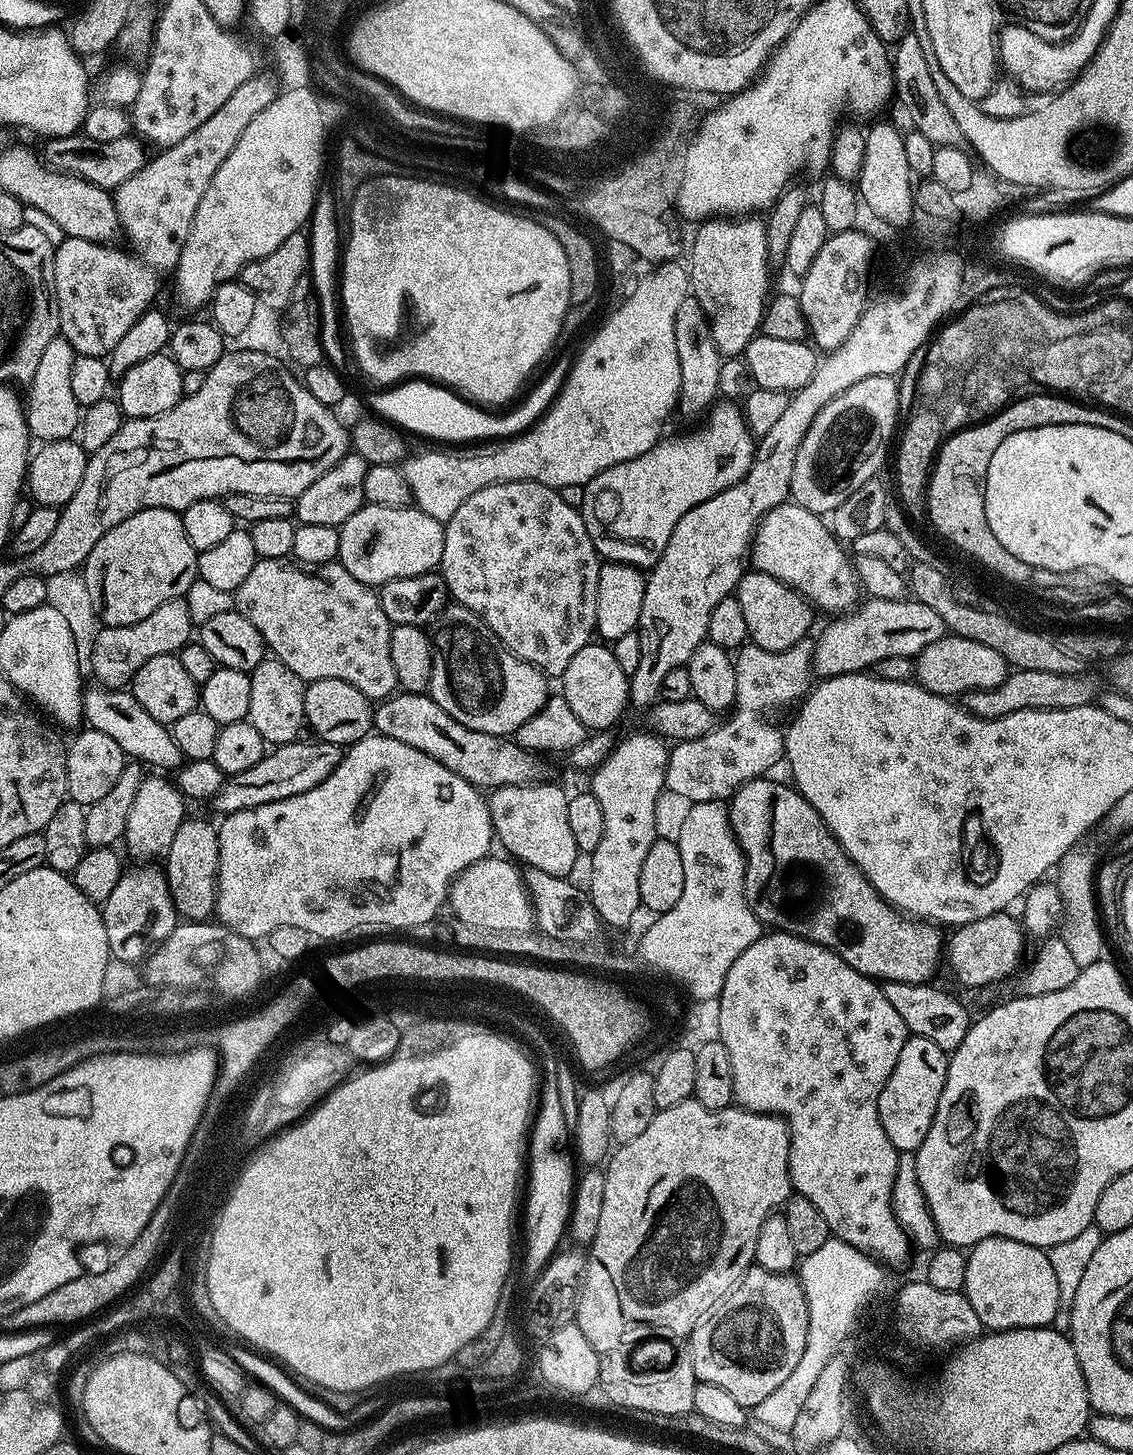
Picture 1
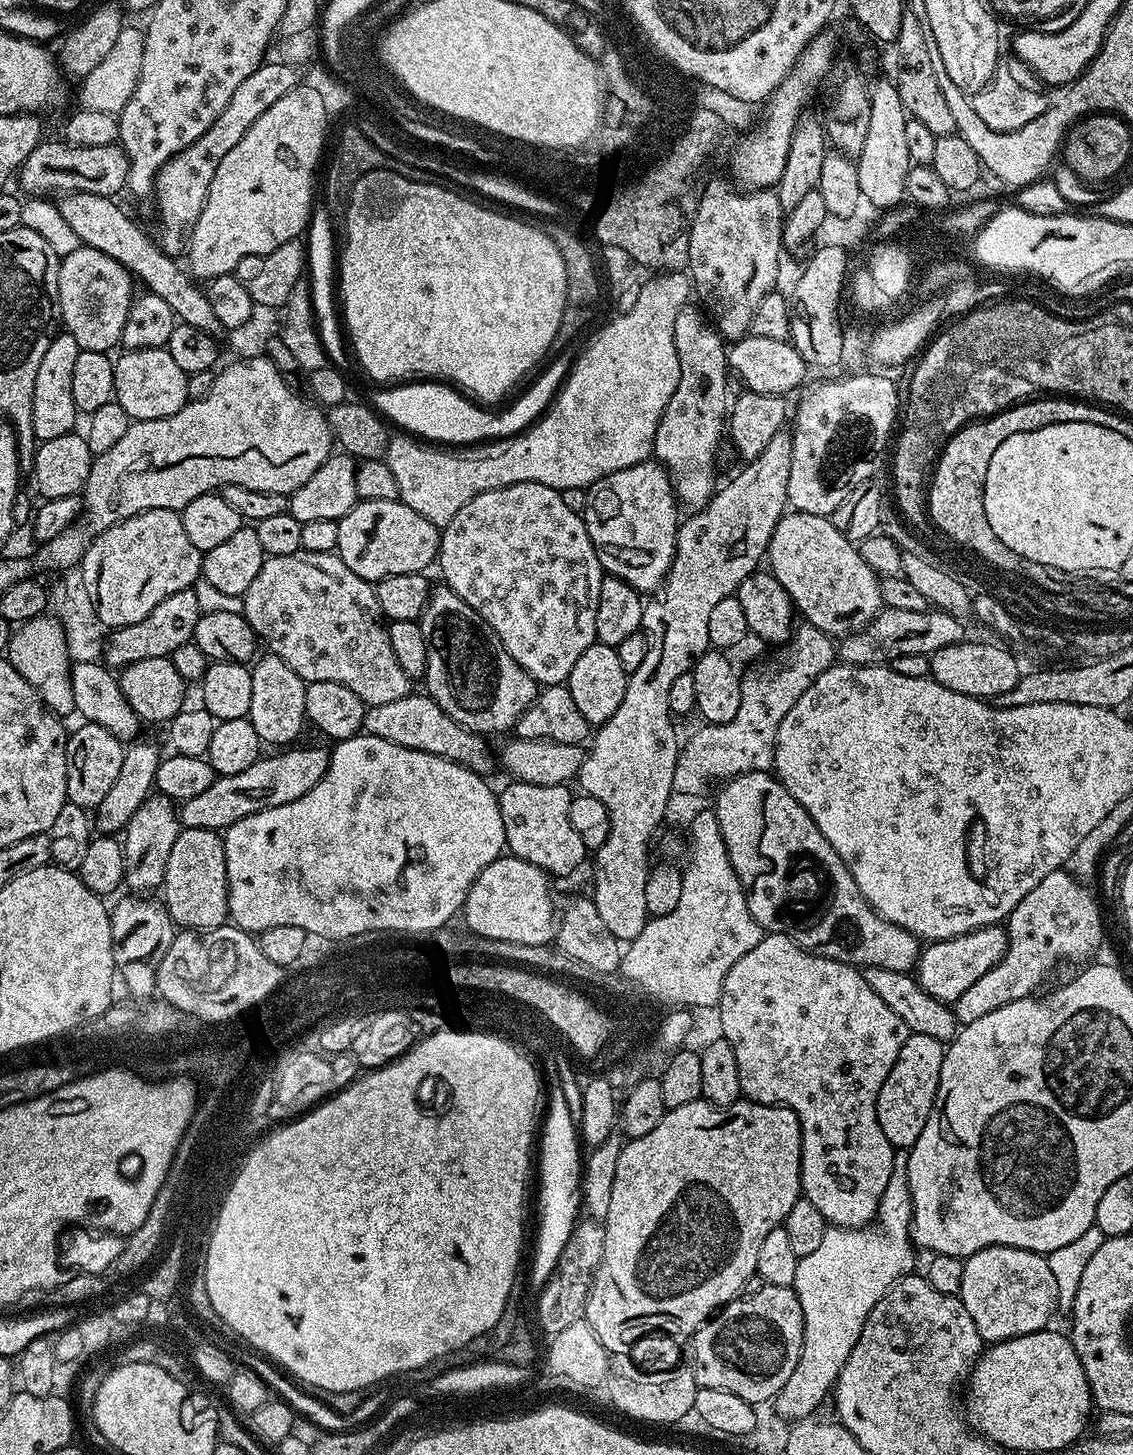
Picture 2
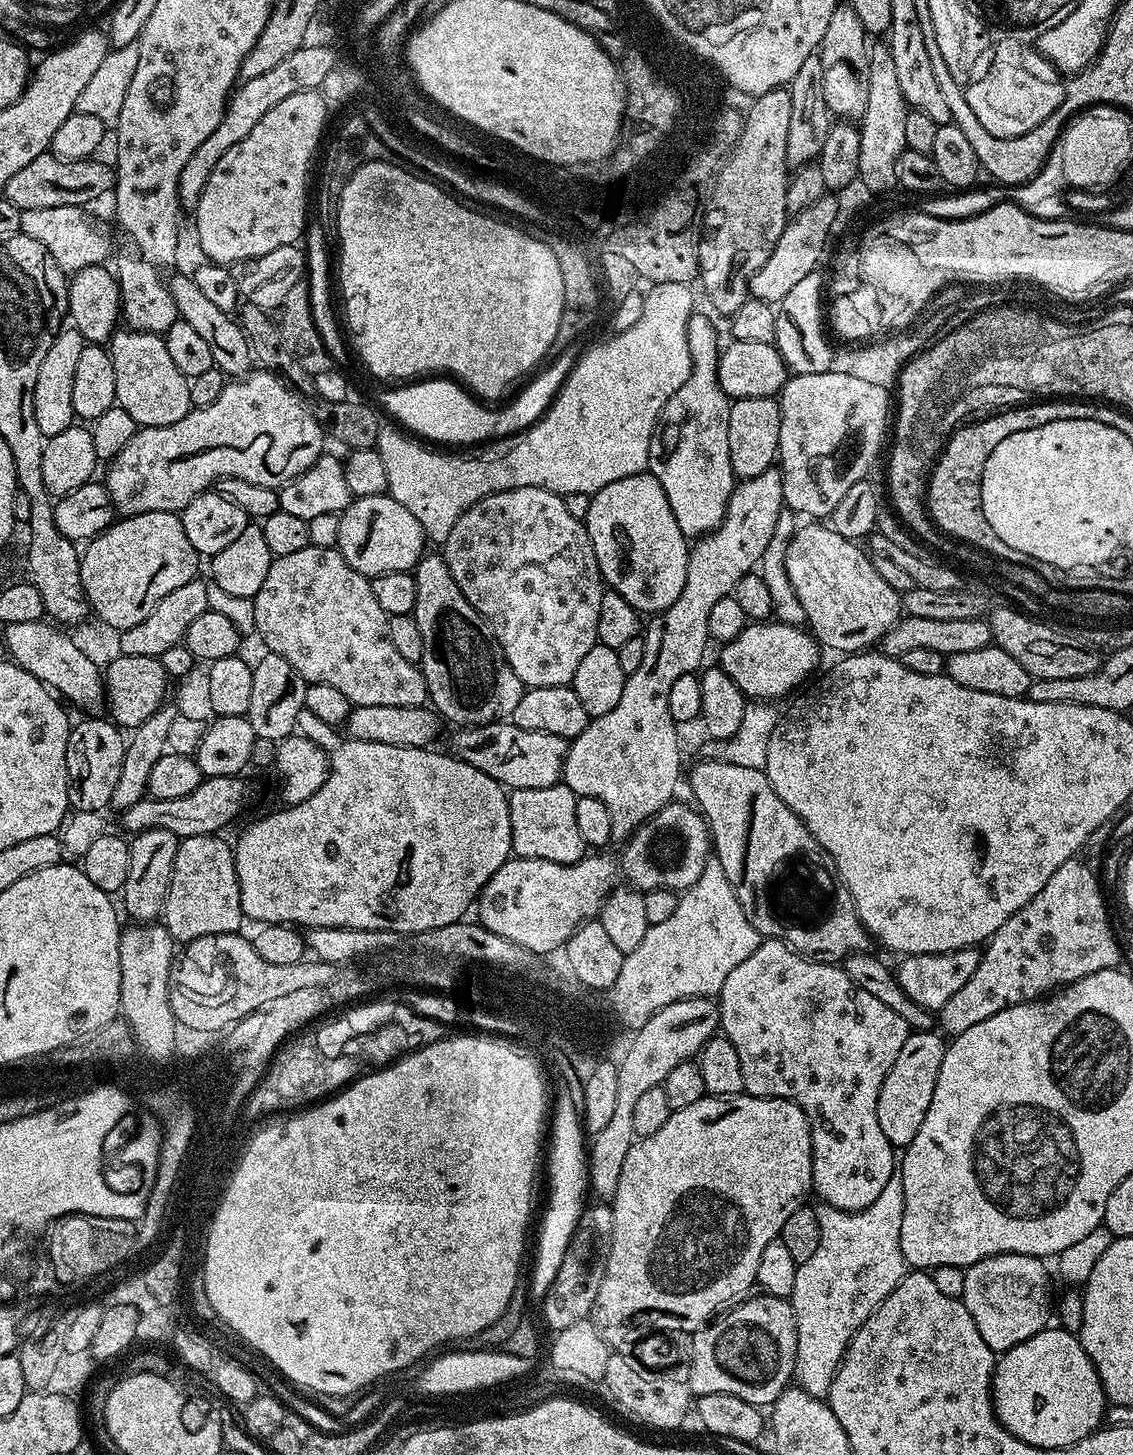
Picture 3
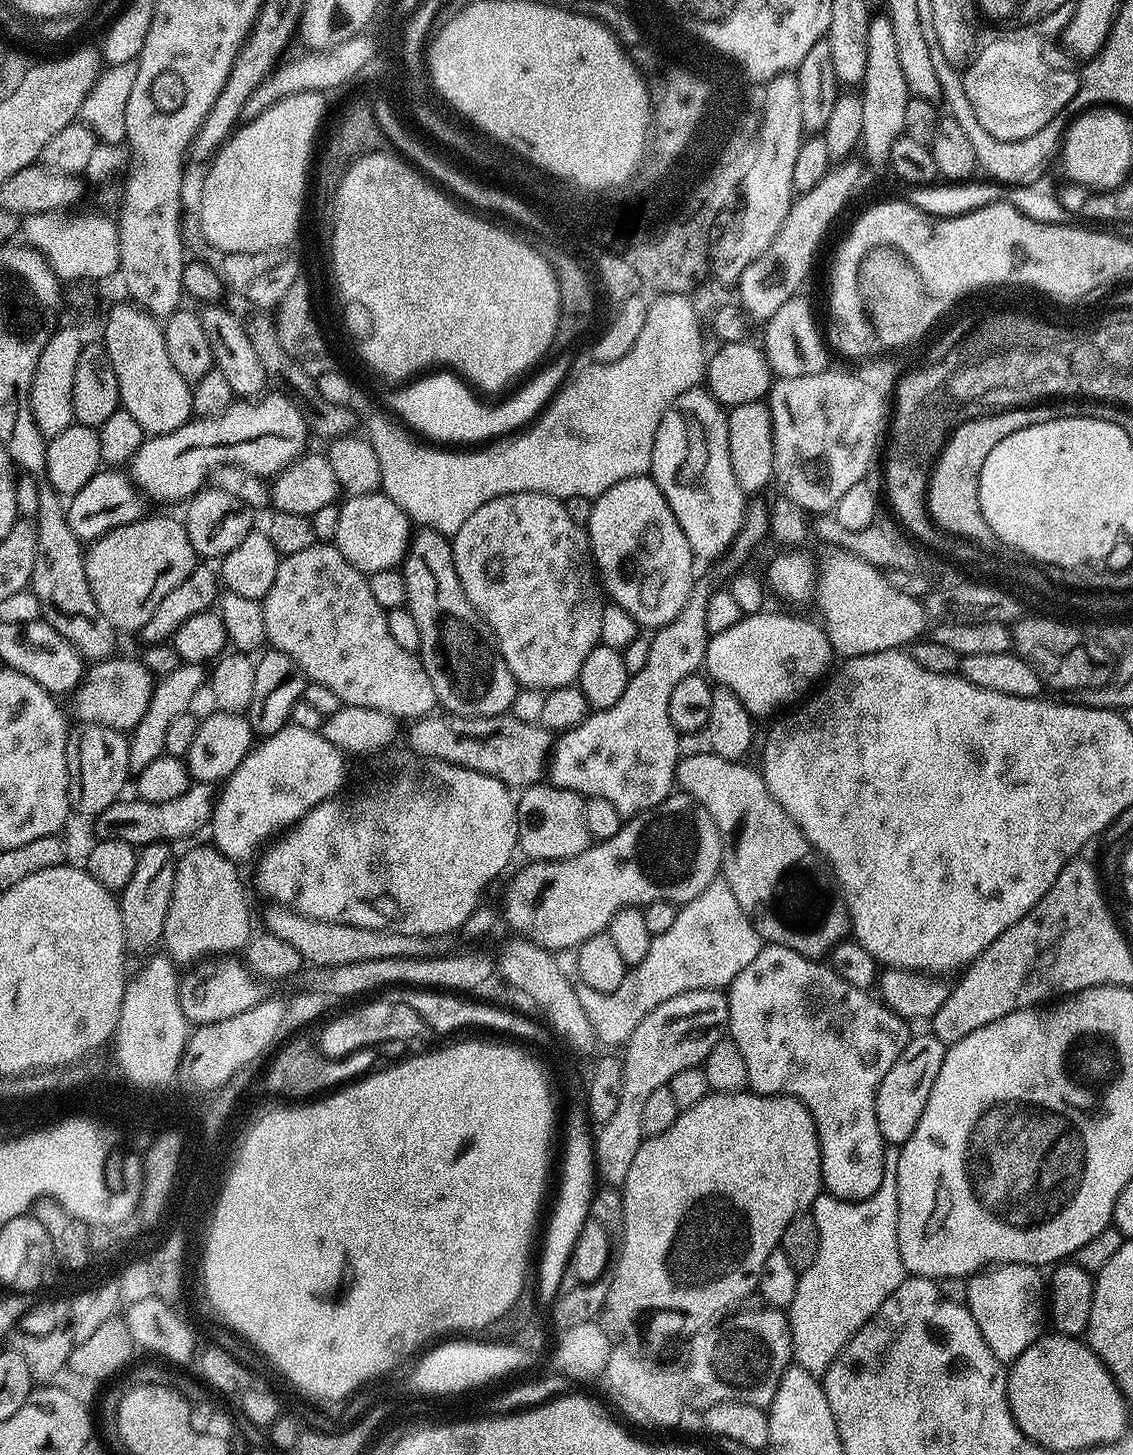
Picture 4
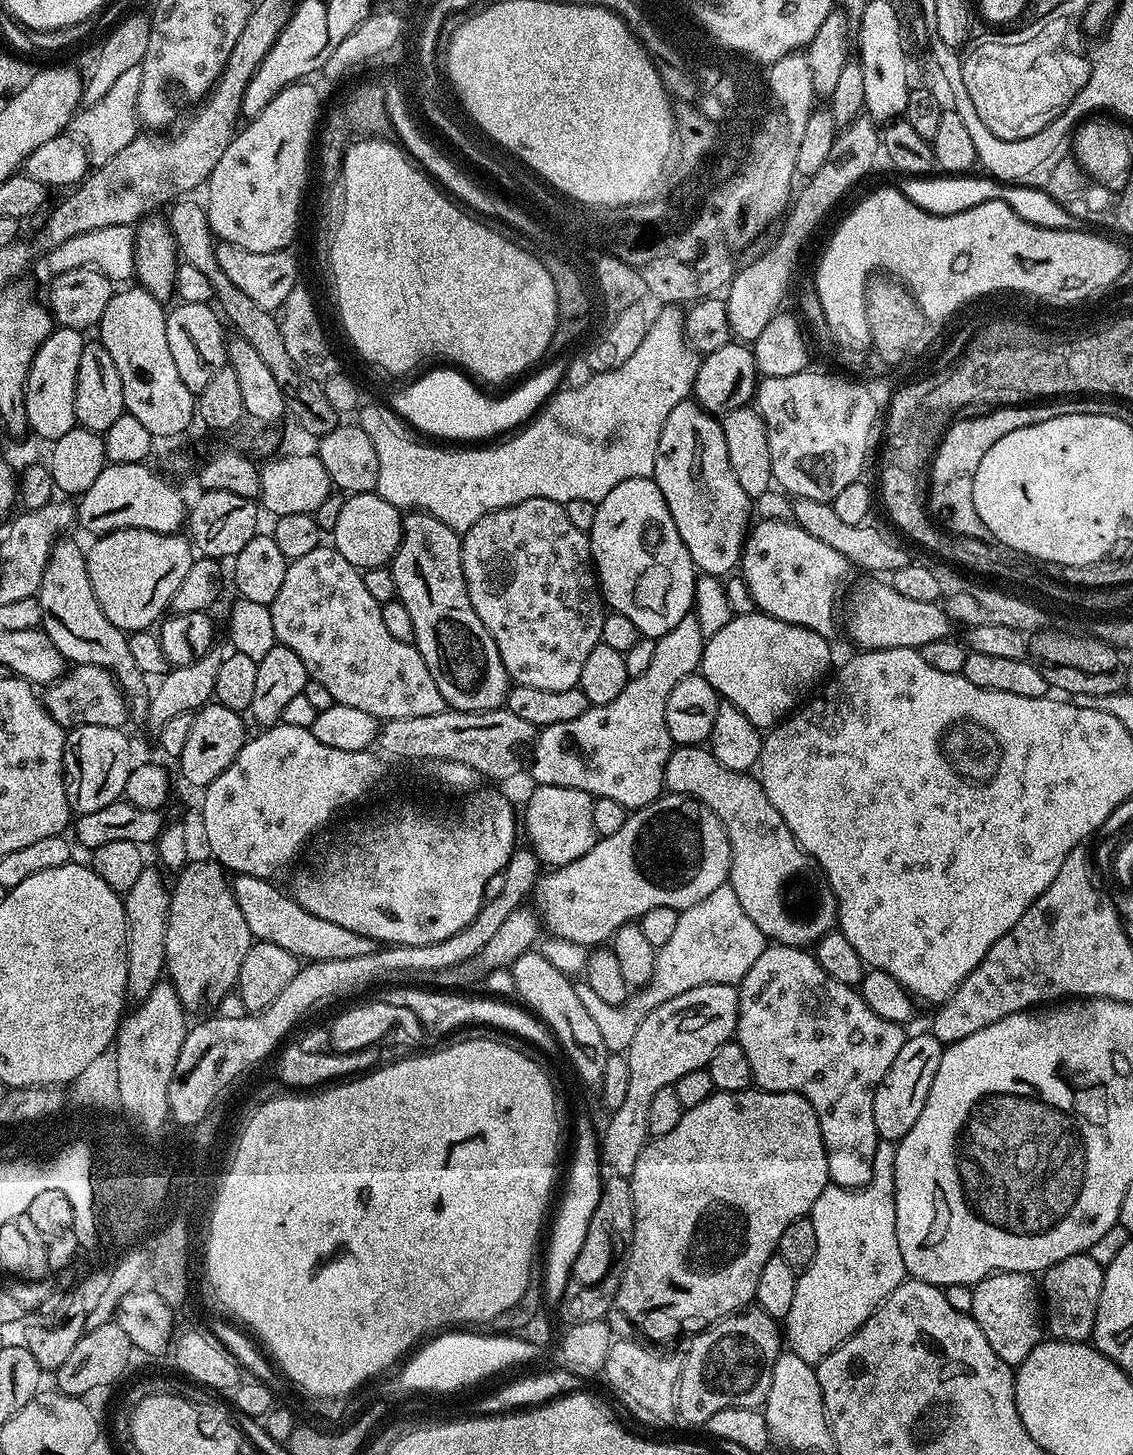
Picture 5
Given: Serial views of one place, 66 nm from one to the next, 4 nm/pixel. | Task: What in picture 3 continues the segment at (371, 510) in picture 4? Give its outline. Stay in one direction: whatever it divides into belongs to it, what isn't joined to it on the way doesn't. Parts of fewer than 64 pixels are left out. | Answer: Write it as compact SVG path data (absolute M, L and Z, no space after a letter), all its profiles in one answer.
M387 494L362 496L353 499L346 511L339 513L338 542L342 558L358 570L358 574L369 578L378 574L412 572L416 563L426 554L426 537L422 522L406 510L406 506L394 502Z

